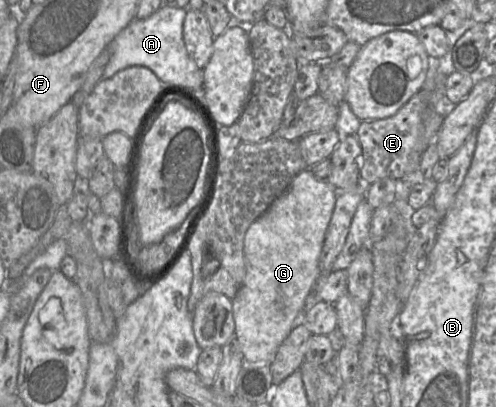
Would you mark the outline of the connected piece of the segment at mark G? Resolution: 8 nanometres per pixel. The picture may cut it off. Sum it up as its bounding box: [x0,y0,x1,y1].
[232,168,338,363]

